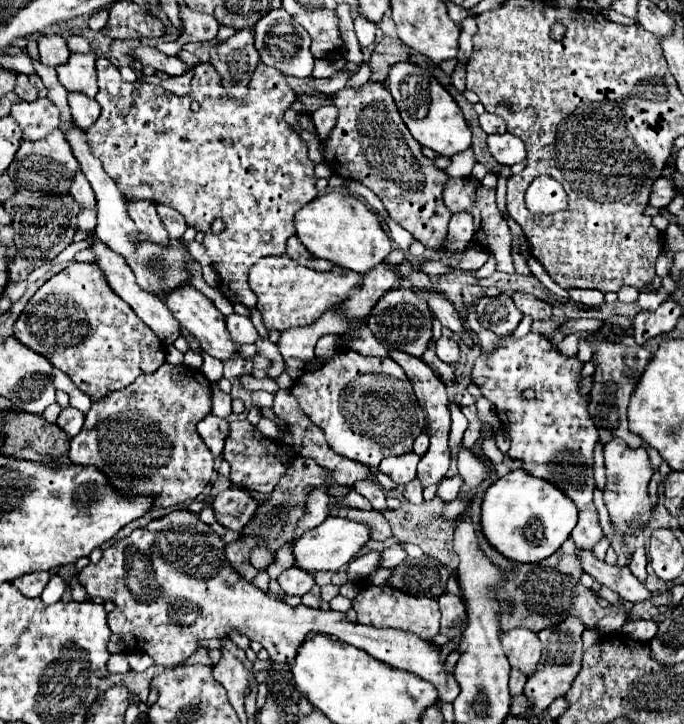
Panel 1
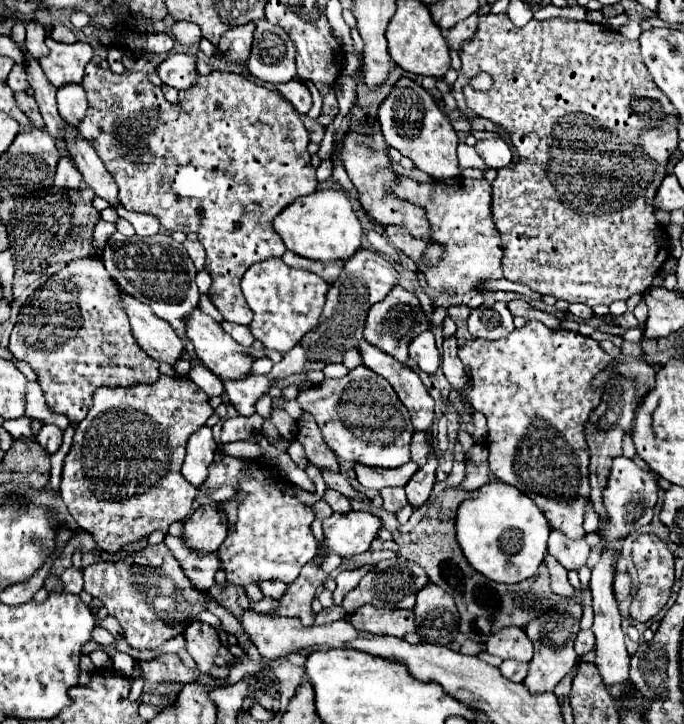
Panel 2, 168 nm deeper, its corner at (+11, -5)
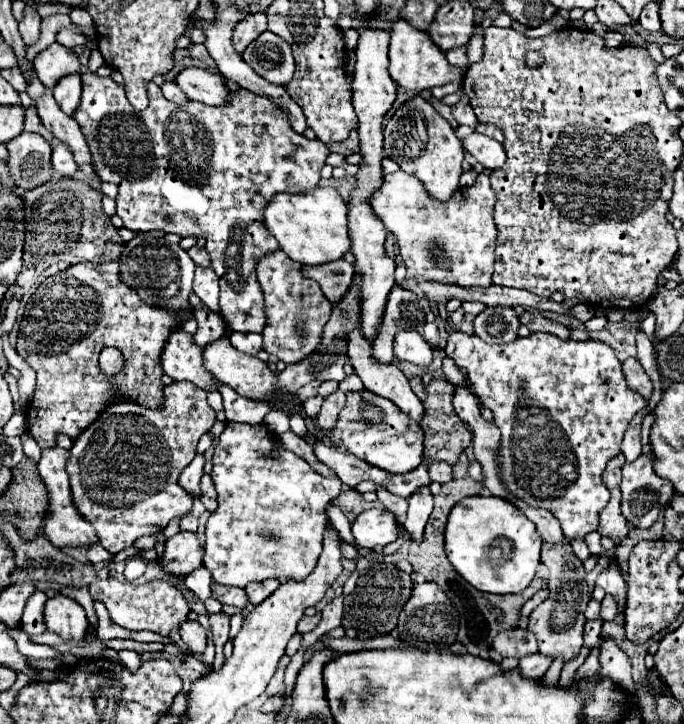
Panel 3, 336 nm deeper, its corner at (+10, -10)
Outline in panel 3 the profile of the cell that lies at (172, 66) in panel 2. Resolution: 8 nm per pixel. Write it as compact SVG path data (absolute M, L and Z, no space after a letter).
M187 68L175 80L181 90L189 96L189 100L203 102L207 106L223 106L229 102L229 88L225 78L217 72L209 72L203 68Z

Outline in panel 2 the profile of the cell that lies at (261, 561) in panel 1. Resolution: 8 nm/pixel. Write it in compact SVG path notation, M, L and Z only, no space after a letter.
M248 461L252 473L240 481L242 503L238 507L236 529L228 533L226 541L220 545L220 567L226 571L226 579L236 585L260 583L266 579L280 579L292 583L298 579L300 569L312 561L316 555L318 541L310 531L314 513L310 507L296 501L292 487L286 479L276 477L276 481L266 487L266 465L262 461Z

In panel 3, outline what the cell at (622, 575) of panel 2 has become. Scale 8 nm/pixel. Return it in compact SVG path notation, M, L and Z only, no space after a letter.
M607 594L601 602L601 618L603 620L615 620L617 618L617 602L611 594Z

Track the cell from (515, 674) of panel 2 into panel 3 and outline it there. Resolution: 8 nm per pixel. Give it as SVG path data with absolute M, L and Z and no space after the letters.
M537 652L537 654L531 654L531 656L521 658L519 670L521 670L521 674L525 674L527 678L541 678L541 676L549 670L551 662L553 662L553 658L545 658L543 654Z

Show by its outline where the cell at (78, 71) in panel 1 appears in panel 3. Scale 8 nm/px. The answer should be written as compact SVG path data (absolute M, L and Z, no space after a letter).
M57 42L39 52L33 64L37 70L37 78L41 78L47 88L53 88L63 76L79 72L79 60L75 52Z

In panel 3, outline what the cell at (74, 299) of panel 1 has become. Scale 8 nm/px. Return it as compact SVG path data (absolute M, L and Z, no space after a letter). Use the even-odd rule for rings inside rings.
M81 262L47 278L33 292L25 306L25 316L19 326L19 338L15 346L19 356L37 374L35 394L33 400L27 404L27 432L35 438L39 448L53 448L57 444L57 434L77 438L95 422L101 412L109 408L109 404L117 396L131 398L139 406L147 406L153 410L165 406L161 384L161 348L165 348L165 338L169 338L169 334L179 326L181 322L175 314L143 302L139 294L121 280L119 262ZM107 346L115 346L123 354L123 368L115 376L107 376L99 368L99 354Z

